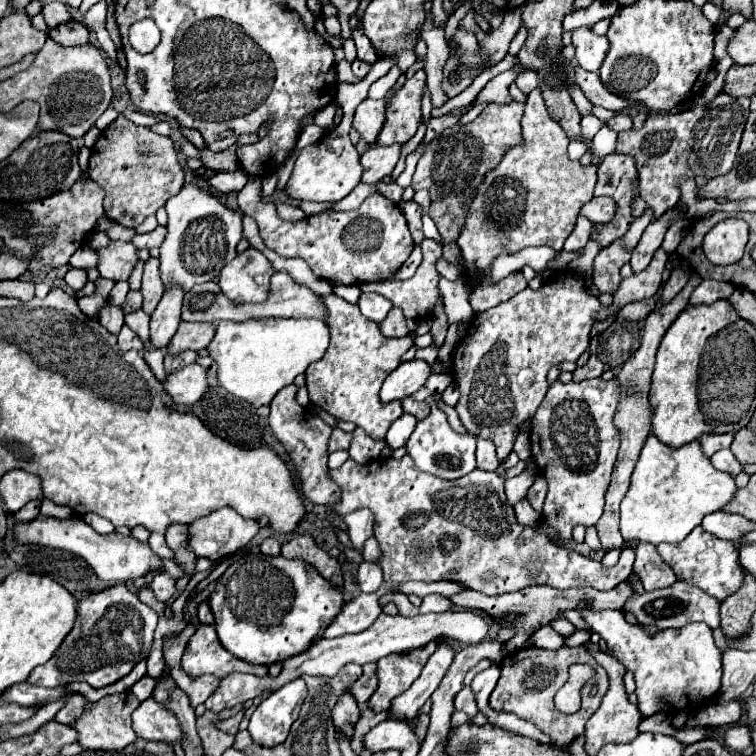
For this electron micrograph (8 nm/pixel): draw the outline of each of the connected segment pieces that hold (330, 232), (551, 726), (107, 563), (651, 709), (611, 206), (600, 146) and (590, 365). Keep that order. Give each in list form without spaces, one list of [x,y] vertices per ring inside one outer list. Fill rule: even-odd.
[[[249,180],[237,194],[241,212],[255,218],[267,248],[281,256],[303,258],[311,266],[313,274],[323,280],[337,280],[343,284],[387,280],[403,266],[415,246],[403,212],[379,192],[371,194],[357,210],[351,212],[327,210],[317,216],[307,216],[299,222],[283,222],[273,204],[257,200],[259,182],[261,180]]]
[[[563,646],[561,650],[545,650],[539,648],[523,648],[519,652],[513,652],[513,654],[507,654],[503,660],[501,660],[501,678],[495,686],[495,690],[491,692],[491,698],[489,698],[489,706],[493,710],[501,710],[501,712],[513,712],[517,714],[519,718],[525,718],[525,720],[531,720],[543,734],[547,734],[555,746],[559,748],[565,748],[569,746],[569,742],[573,742],[577,736],[583,734],[583,728],[585,728],[585,722],[595,714],[595,710],[599,708],[599,702],[601,698],[605,696],[605,692],[609,690],[609,678],[607,678],[607,672],[597,664],[597,660],[583,648],[569,648],[569,646]],[[571,664],[589,664],[593,670],[595,670],[595,676],[591,680],[585,682],[583,686],[583,704],[581,704],[581,710],[577,714],[561,714],[555,706],[553,706],[553,696],[557,694],[557,690],[561,688],[565,682],[567,682],[568,669]],[[597,684],[601,690],[597,690],[597,696],[589,696],[591,692],[591,686]]]
[[[39,516],[33,522],[17,524],[15,538],[21,544],[31,542],[31,544],[39,544],[39,546],[49,546],[49,548],[73,552],[73,554],[81,556],[83,560],[87,560],[89,566],[95,570],[95,574],[101,580],[107,580],[107,582],[125,582],[125,580],[131,580],[131,578],[143,578],[149,572],[155,574],[155,572],[163,570],[161,556],[157,556],[147,542],[143,544],[143,542],[139,542],[139,540],[135,540],[131,536],[123,536],[123,534],[117,534],[117,532],[97,534],[81,518],[57,520],[57,518]]]
[[[585,604],[579,606],[579,612],[585,616],[585,620],[589,622],[591,630],[597,632],[603,640],[605,640],[605,652],[611,654],[613,658],[617,658],[627,670],[631,670],[635,674],[635,682],[637,682],[637,708],[641,712],[643,718],[665,710],[665,712],[693,712],[699,710],[701,706],[709,704],[719,688],[721,688],[721,650],[715,646],[711,628],[703,622],[699,624],[691,624],[691,626],[683,626],[679,630],[661,630],[657,636],[647,636],[645,630],[641,626],[633,626],[625,620],[623,612],[615,612],[615,610],[601,610],[595,612],[591,608],[587,608]]]
[[[601,196],[587,202],[579,212],[579,216],[585,216],[593,224],[605,224],[605,222],[611,222],[611,218],[615,216],[615,210],[617,210],[617,204],[611,198]]]
[[[603,126],[595,138],[593,138],[593,156],[607,156],[615,150],[615,142],[617,142],[617,132],[609,130],[607,126]]]
[[[593,338],[591,340],[591,358],[589,358],[589,362],[585,364],[585,366],[581,366],[581,368],[577,368],[575,372],[573,372],[573,380],[575,382],[581,382],[581,380],[587,380],[587,378],[599,378],[601,374],[603,374],[603,370],[605,370],[605,366],[603,366],[603,362],[599,360],[599,356],[597,356],[597,346],[599,346],[599,338]]]

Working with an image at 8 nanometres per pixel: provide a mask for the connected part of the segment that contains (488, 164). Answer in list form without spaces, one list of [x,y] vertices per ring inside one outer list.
[[[515,100],[507,106],[489,104],[471,124],[457,124],[453,128],[447,128],[425,146],[413,174],[411,188],[429,192],[429,216],[441,232],[444,244],[457,240],[467,216],[467,206],[471,204],[471,198],[475,198],[475,190],[479,188],[479,182],[483,182],[483,174],[487,174],[487,170],[493,170],[509,148],[523,144],[523,108],[525,104]]]

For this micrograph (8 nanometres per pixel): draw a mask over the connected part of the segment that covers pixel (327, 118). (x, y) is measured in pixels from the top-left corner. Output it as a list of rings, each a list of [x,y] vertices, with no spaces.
[[[329,104],[325,108],[318,111],[314,118],[314,123],[324,129],[333,129],[334,117],[336,114],[336,109],[332,104]]]

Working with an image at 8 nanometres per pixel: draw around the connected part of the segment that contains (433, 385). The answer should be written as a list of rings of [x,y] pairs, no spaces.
[[[433,373],[425,385],[412,394],[412,397],[417,401],[423,402],[426,398],[434,394],[434,392],[435,394],[442,394],[452,383],[453,379],[448,374]]]

